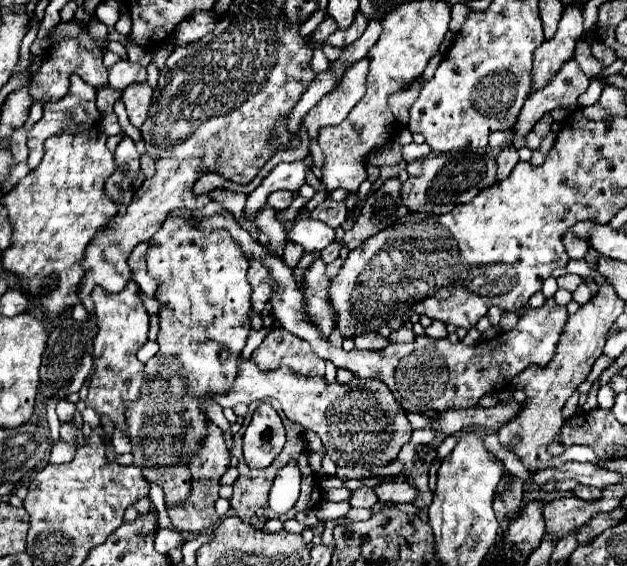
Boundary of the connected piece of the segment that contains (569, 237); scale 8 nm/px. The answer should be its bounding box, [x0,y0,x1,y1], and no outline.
[564,231,588,259]

